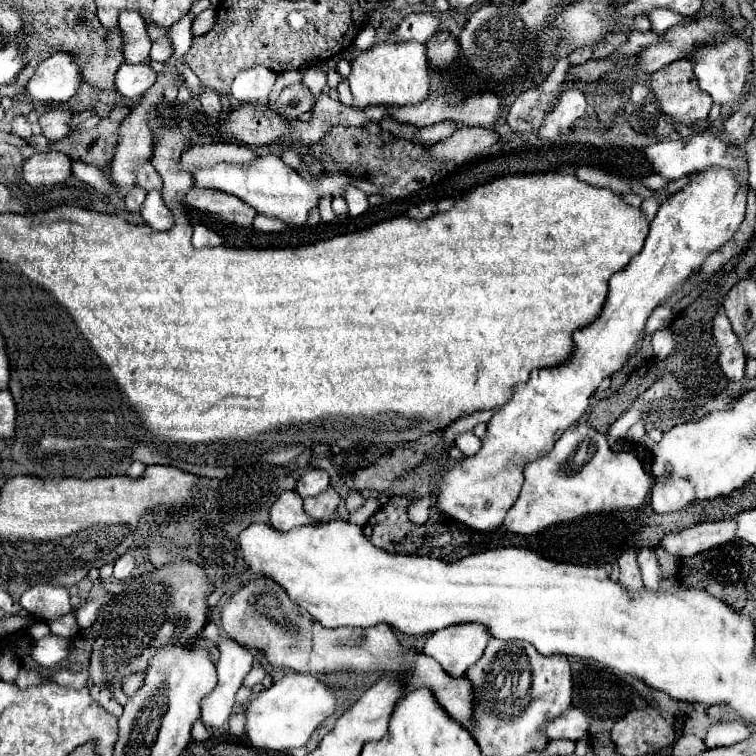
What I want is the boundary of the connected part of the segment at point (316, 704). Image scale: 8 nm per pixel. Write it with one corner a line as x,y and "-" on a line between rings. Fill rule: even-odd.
286,673
270,689
260,691
258,697
250,701
250,707
246,707
246,735
256,749
288,751
302,747
324,719
352,705
362,693
362,689
330,689
314,675

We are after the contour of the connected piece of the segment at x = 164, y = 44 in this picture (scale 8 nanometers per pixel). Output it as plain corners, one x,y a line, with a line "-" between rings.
160,37
158,41
152,43
152,49
150,49
150,59
152,61
166,61
168,57
172,55
172,45
168,41
168,37

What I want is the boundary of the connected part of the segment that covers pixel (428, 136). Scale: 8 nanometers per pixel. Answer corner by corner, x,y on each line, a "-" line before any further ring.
442,121
436,125
428,125
424,129
418,129
418,141
432,145
432,143
438,143
438,141
450,137
454,131
456,131
456,125
452,121

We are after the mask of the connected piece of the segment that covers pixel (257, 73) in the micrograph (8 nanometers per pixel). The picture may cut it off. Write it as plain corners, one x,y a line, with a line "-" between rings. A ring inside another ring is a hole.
252,67
236,75
232,97
240,103
268,103
276,75
266,67

